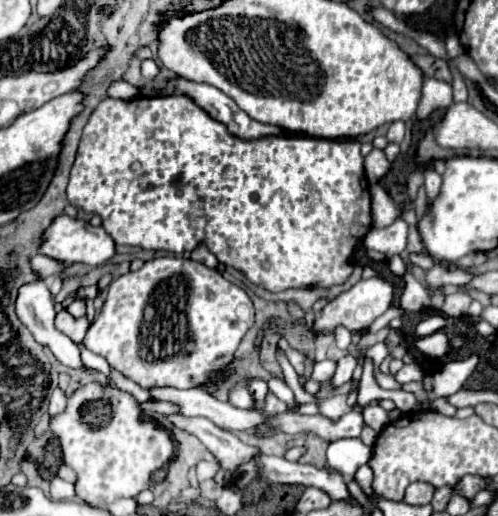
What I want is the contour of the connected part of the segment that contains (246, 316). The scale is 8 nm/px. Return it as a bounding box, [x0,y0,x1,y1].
[84,256,254,388]

